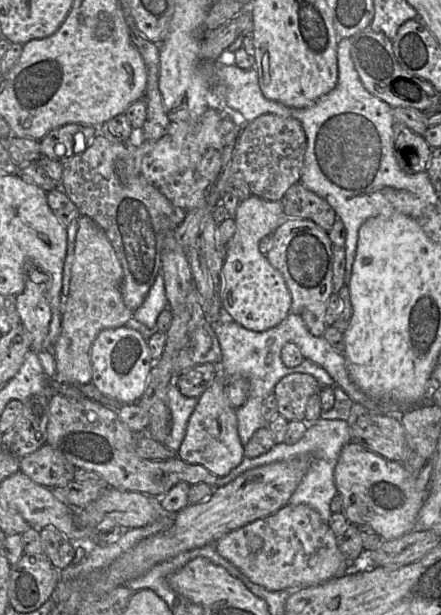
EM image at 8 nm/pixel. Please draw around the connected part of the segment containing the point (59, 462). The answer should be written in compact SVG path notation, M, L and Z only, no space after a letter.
M47 443L21 458L19 463L19 471L35 483L48 488L73 480L76 469L61 452Z

